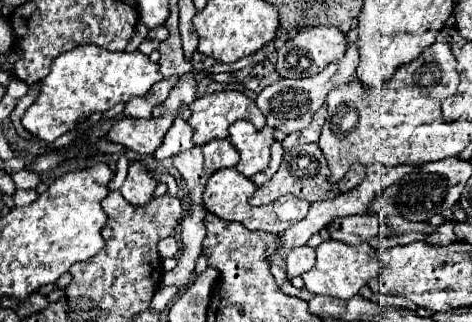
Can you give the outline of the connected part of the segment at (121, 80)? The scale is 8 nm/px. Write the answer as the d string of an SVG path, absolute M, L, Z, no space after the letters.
M83 44L53 60L51 72L39 82L37 100L27 108L21 124L41 140L53 142L61 134L69 132L81 116L105 112L119 102L131 100L133 96L145 96L161 78L163 74L159 74L159 64L151 62L149 56L139 50L127 54Z

